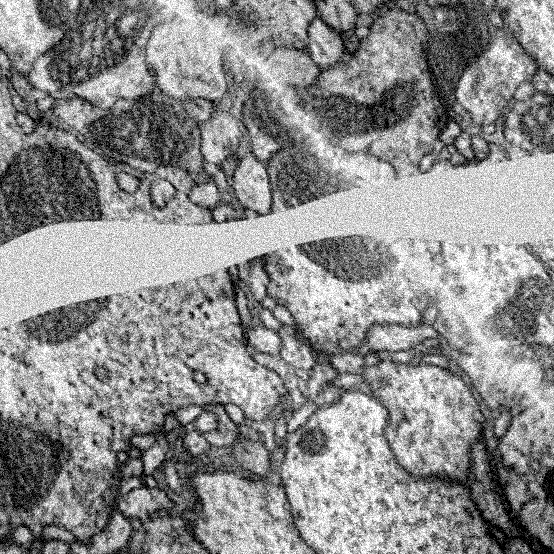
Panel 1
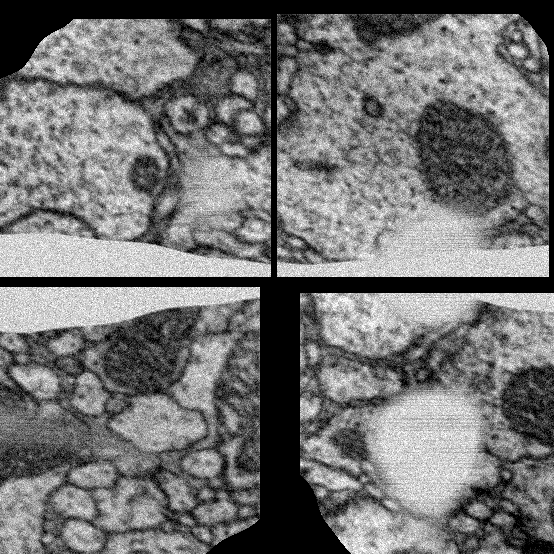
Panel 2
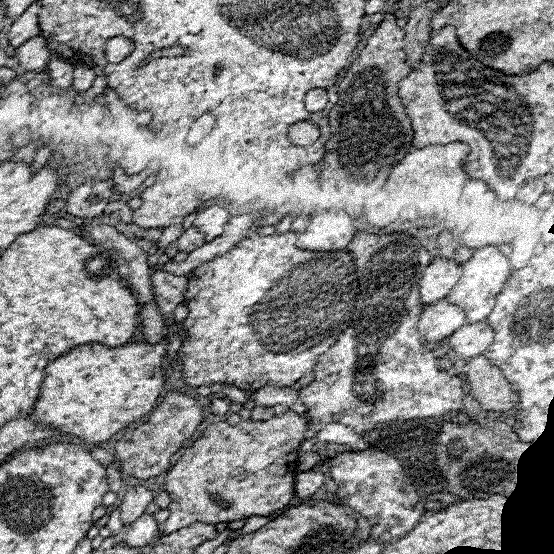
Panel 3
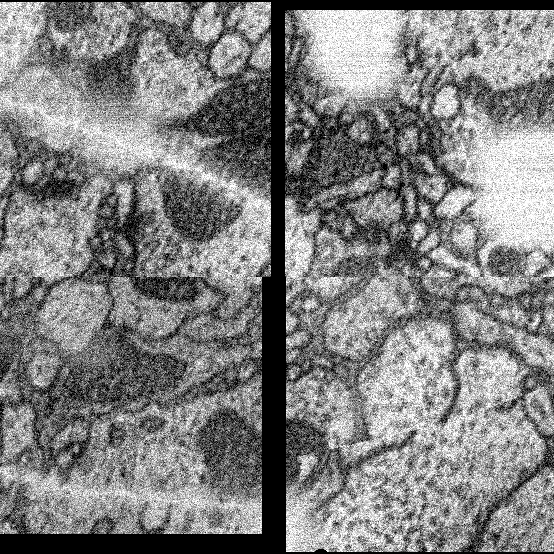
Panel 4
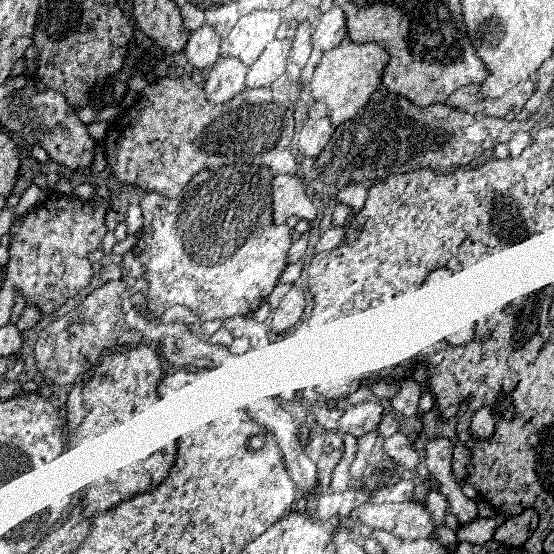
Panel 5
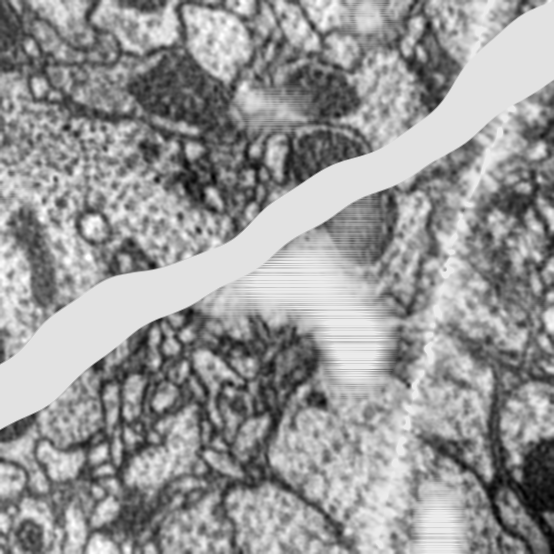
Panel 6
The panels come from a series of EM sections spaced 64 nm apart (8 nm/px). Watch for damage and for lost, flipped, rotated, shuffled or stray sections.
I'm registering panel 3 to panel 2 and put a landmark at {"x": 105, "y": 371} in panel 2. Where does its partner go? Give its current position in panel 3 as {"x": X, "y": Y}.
{"x": 353, "y": 176}

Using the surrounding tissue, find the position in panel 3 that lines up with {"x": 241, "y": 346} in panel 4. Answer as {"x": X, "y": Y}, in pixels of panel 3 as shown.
{"x": 398, "y": 12}

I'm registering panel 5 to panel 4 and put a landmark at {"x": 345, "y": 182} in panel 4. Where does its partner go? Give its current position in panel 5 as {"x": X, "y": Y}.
{"x": 370, "y": 490}

